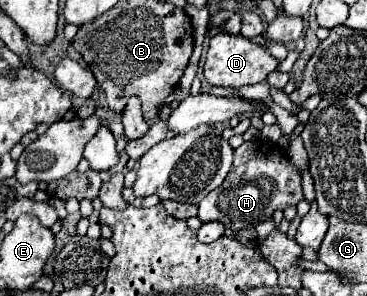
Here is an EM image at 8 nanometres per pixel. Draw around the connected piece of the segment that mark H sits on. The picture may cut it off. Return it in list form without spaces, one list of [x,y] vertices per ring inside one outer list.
[[[255,139],[245,141],[241,147],[235,149],[235,161],[229,175],[199,203],[197,217],[201,221],[221,221],[225,227],[239,231],[257,227],[261,221],[271,219],[277,209],[285,211],[287,207],[297,205],[301,199],[301,177],[291,165],[285,149],[273,141]]]

